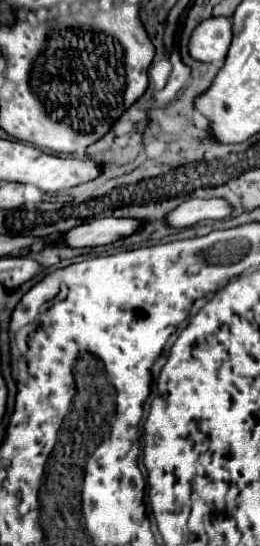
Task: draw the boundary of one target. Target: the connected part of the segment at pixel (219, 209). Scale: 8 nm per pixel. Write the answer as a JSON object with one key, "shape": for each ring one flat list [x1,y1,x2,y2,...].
{"shape":[[188,200,168,214,168,222,176,228,194,226,200,220,222,220,230,214,230,204,224,200]]}

